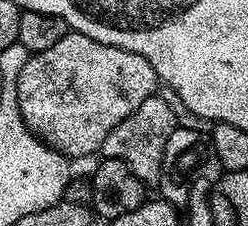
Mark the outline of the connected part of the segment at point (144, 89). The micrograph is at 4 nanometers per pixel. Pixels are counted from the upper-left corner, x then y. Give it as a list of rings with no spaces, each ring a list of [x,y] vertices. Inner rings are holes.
[[[69,30],[54,42],[54,46],[50,46],[50,50],[33,52],[27,59],[16,72],[22,118],[38,139],[69,158],[99,153],[102,142],[106,142],[106,134],[110,134],[122,118],[130,118],[130,114],[134,114],[134,110],[138,110],[138,106],[142,106],[142,102],[146,102],[146,98],[150,98],[158,88],[154,66],[150,66],[142,54],[103,44],[81,32]]]

